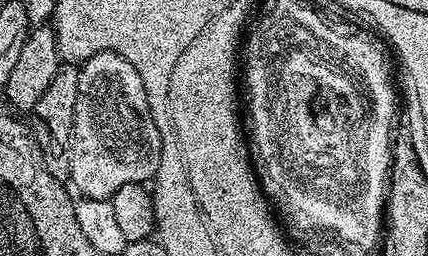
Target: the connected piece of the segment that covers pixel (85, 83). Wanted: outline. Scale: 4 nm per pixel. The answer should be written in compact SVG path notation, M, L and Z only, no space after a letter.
M99 52L86 58L79 70L79 96L75 104L73 125L73 159L69 169L72 189L86 198L112 199L123 184L148 183L159 168L161 159L161 133L151 116L151 108L143 92L139 72L115 52Z

